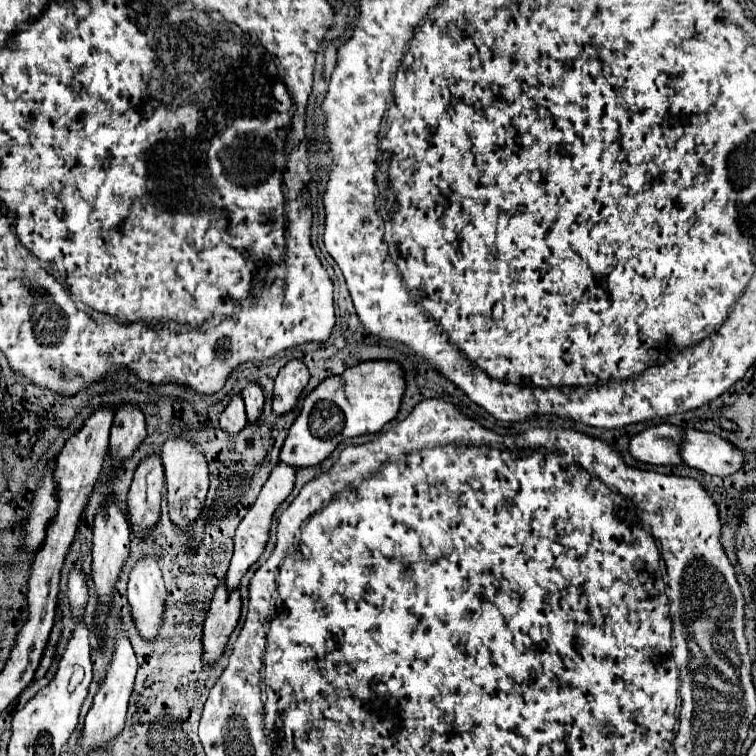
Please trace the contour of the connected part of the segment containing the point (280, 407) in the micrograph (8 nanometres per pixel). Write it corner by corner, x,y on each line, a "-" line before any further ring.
301,360
287,362
277,378
275,378
275,390
273,390
273,412
277,416
283,416
291,412
299,400
299,394
309,382
309,370

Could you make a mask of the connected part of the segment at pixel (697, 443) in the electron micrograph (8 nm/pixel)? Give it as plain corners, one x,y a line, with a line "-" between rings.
693,428
685,430
681,456
687,466
715,476
731,476
739,472
747,460
747,452
725,438

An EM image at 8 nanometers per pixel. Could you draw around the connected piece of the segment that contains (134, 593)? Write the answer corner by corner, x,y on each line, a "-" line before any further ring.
145,556
133,566
129,588
127,588
133,624
137,628
137,634
145,642
155,640
159,632
165,612
165,596
167,596
167,588
161,578
159,558

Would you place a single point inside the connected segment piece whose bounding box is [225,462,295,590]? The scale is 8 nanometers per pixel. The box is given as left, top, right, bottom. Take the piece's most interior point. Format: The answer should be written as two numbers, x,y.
251,537

